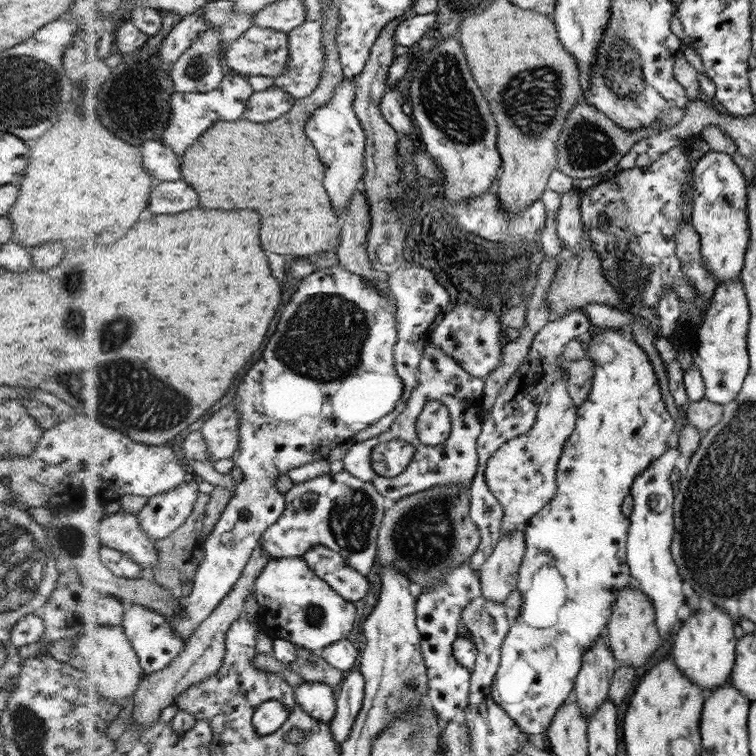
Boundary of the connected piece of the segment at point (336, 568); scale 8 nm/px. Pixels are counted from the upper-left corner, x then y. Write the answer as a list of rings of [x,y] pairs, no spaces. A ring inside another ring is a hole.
[[[320,545],[313,548],[304,558],[348,602],[360,604],[368,594],[370,582],[366,575],[350,566],[347,559],[337,551]]]

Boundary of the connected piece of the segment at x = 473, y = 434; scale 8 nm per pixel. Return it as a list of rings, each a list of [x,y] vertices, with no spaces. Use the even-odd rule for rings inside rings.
[[[428,342],[425,346],[420,362],[419,378],[420,382],[418,382],[417,388],[412,392],[405,409],[396,414],[390,430],[380,433],[374,438],[354,443],[354,446],[348,449],[343,458],[344,471],[352,474],[354,478],[373,483],[377,490],[382,495],[386,495],[391,502],[425,492],[438,485],[462,485],[468,493],[479,464],[477,438],[481,436],[484,425],[481,417],[484,408],[484,380],[474,378],[464,367],[461,367],[457,359],[452,358],[445,350],[439,349],[432,342]],[[429,400],[437,400],[446,406],[452,423],[449,437],[442,444],[436,446],[422,444],[415,429],[416,419]],[[396,439],[413,444],[415,448],[413,459],[406,470],[398,476],[392,478],[378,476],[372,470],[369,454],[377,444]]]

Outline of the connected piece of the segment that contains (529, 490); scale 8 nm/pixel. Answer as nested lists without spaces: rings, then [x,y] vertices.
[[[564,374],[560,381],[554,383],[543,394],[540,408],[537,410],[537,422],[533,428],[528,433],[505,442],[488,460],[488,468],[484,470],[484,479],[489,485],[489,489],[497,497],[498,502],[504,507],[504,517],[501,524],[502,537],[505,537],[505,534],[513,533],[513,530],[520,528],[520,526],[525,526],[534,514],[539,513],[556,497],[557,464],[577,424],[578,406],[569,394],[568,383],[568,374]]]

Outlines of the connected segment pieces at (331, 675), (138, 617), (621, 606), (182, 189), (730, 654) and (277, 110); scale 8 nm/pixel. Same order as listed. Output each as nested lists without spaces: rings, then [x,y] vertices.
[[[298,645],[299,657],[296,662],[289,663],[291,670],[300,674],[306,682],[323,682],[335,687],[342,682],[346,672],[338,670],[324,658],[323,649],[310,650]]]
[[[134,604],[128,606],[123,625],[136,652],[139,654],[146,675],[168,668],[180,658],[182,651],[185,651],[187,641],[181,637],[181,634],[177,633],[172,618],[167,617],[164,612],[152,610],[148,606],[142,606],[141,604]]]
[[[631,580],[628,589],[618,596],[616,607],[609,618],[606,630],[607,640],[614,656],[620,665],[640,668],[648,662],[658,646],[661,645],[661,635],[657,625],[657,611],[647,594]]]
[[[184,180],[159,182],[152,194],[148,210],[152,210],[154,215],[178,214],[200,204],[198,192],[194,192],[194,188]]]
[[[714,607],[713,610],[688,613],[682,623],[682,628],[674,634],[672,656],[677,667],[692,682],[698,683],[704,690],[712,692],[721,688],[730,672],[733,672],[734,650],[737,650],[734,638],[734,622],[723,608]]]
[[[270,87],[252,95],[245,118],[254,122],[274,122],[292,112],[296,103],[297,98],[290,91]]]

